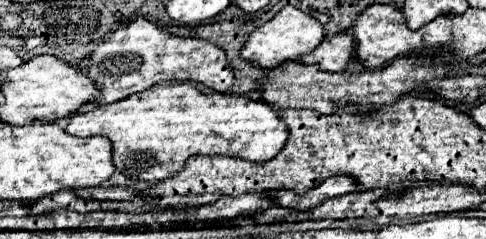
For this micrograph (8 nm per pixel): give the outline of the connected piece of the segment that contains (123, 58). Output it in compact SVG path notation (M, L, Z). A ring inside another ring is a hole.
M135 18L117 28L105 42L95 46L81 70L99 90L93 104L117 102L159 82L201 82L211 90L227 92L235 80L221 48L199 38L177 38L145 18Z

